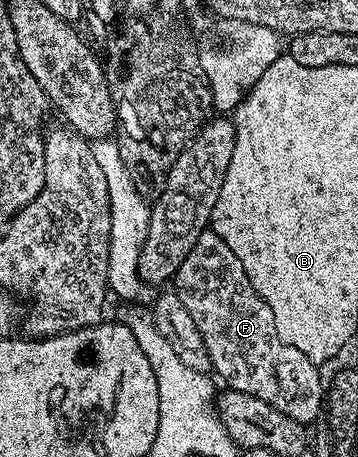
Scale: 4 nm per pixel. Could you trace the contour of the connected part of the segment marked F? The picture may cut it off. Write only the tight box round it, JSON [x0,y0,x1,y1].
[174,233,326,423]

